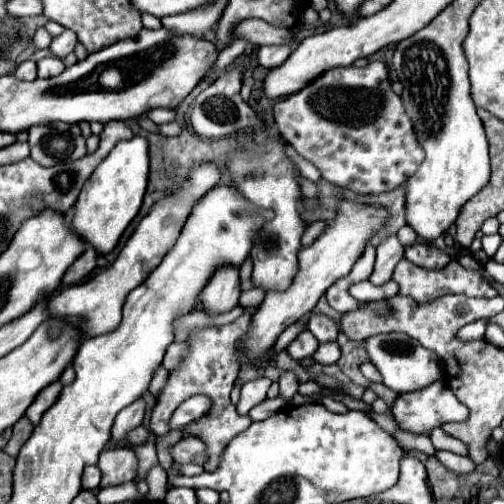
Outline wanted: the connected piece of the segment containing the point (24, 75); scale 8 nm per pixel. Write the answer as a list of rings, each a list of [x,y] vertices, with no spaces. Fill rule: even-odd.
[[[22,62],[16,72],[14,72],[20,80],[36,80],[36,62]]]

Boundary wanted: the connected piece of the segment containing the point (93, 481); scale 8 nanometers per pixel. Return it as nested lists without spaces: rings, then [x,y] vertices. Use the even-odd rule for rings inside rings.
[[[86,466],[84,468],[84,476],[82,476],[82,488],[84,490],[92,490],[100,486],[100,468],[94,466]]]

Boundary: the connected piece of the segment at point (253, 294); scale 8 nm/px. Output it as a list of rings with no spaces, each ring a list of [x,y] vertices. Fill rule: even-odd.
[[[254,288],[241,293],[239,304],[243,308],[257,307],[264,299],[265,292],[261,288]]]

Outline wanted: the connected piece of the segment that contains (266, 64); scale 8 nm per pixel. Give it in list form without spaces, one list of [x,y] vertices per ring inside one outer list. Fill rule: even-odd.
[[[276,44],[276,46],[260,46],[256,52],[258,64],[262,68],[276,68],[280,64],[284,64],[284,60],[290,56],[292,46],[290,44]]]

